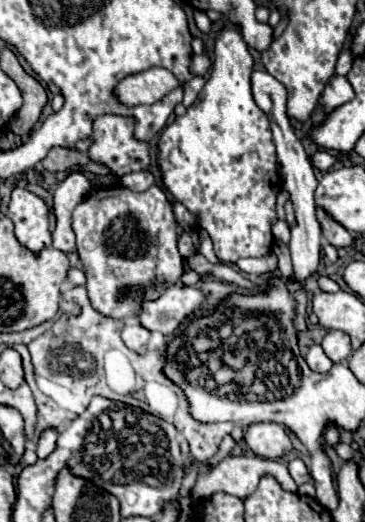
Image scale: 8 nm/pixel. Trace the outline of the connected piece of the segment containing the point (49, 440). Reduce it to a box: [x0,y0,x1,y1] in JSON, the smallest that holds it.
[38,429,58,459]

